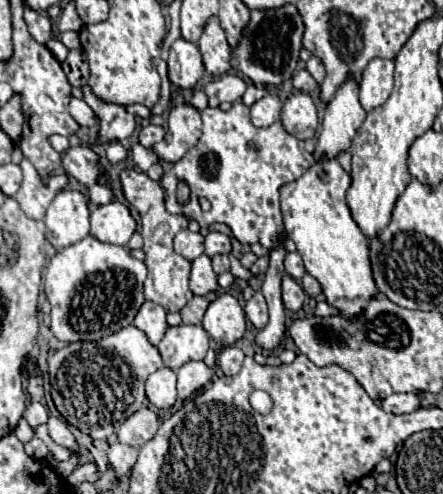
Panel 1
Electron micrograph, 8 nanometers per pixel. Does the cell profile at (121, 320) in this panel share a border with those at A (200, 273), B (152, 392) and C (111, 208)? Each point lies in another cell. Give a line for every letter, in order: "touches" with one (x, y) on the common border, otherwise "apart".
A: apart
B: apart
C: touches (106, 242)

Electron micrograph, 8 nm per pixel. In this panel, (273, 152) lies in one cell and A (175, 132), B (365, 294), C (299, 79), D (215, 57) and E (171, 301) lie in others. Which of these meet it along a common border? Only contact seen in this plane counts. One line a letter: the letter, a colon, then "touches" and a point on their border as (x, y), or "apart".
A: touches (197, 141)
B: touches (279, 196)
C: apart
D: apart
E: touches (165, 204)

